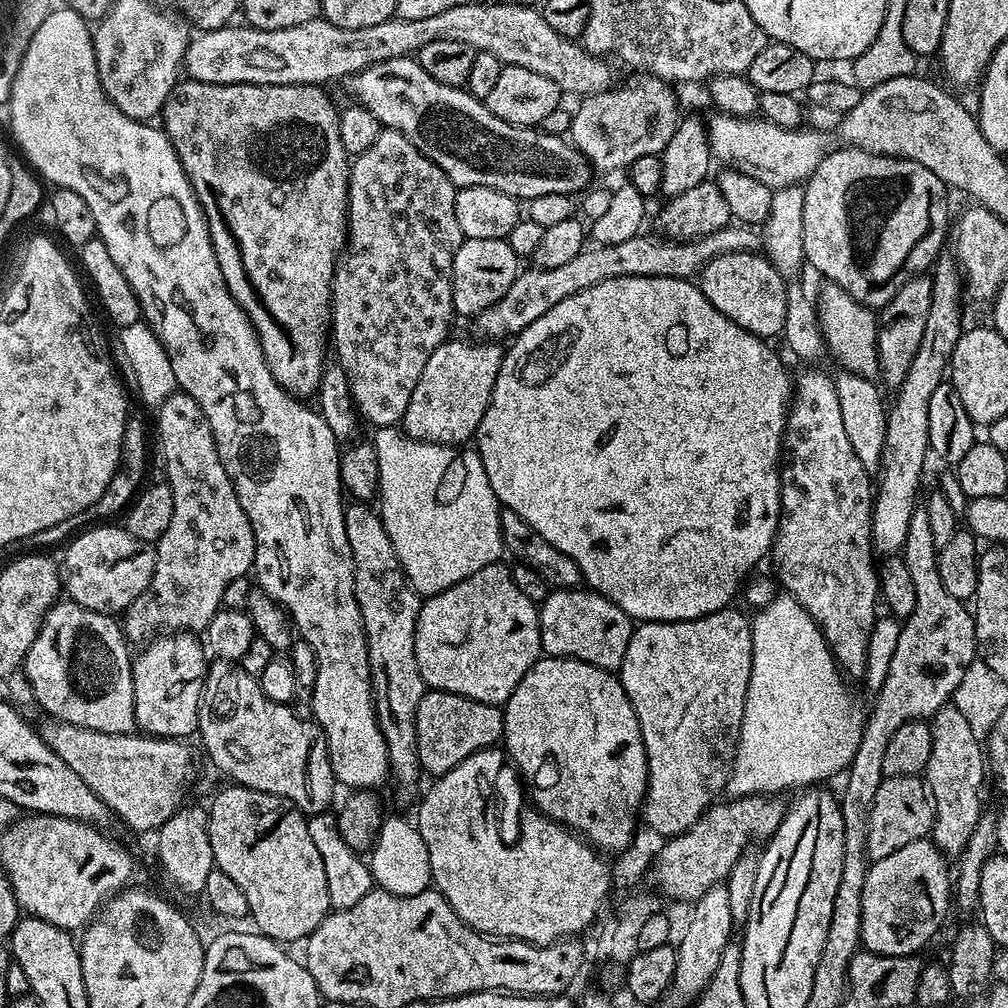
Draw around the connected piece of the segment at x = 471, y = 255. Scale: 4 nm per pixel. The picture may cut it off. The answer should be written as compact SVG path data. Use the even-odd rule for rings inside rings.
M474 238L465 240L454 254L452 267L452 307L455 315L475 318L482 310L494 306L510 290L521 271L521 261L510 250L507 240L494 238Z

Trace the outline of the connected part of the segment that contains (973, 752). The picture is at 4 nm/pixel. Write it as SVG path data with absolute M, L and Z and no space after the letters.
M952 702L930 717L930 727L932 749L926 769L926 783L936 809L930 839L945 857L956 858L970 842L970 834L974 834L974 826L978 826L982 815L980 787L984 784L984 772L986 776L986 752L981 737Z

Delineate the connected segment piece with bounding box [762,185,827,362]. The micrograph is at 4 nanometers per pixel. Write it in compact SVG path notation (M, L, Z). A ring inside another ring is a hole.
M792 185L788 188L777 189L773 191L771 198L770 214L764 220L762 225L762 250L768 257L775 269L787 286L787 312L786 322L782 333L783 340L786 340L787 346L802 360L812 362L827 353L827 344L821 333L820 320L817 318L816 307L813 299L802 290L800 278L798 276L801 266L805 265L805 246L802 239L802 208L805 205L804 189L799 185Z

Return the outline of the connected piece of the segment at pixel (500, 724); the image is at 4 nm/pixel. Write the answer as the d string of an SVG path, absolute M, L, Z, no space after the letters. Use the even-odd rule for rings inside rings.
M425 691L416 711L416 737L421 769L435 778L454 770L458 762L501 743L504 734L504 713L497 705L483 704L458 694Z

